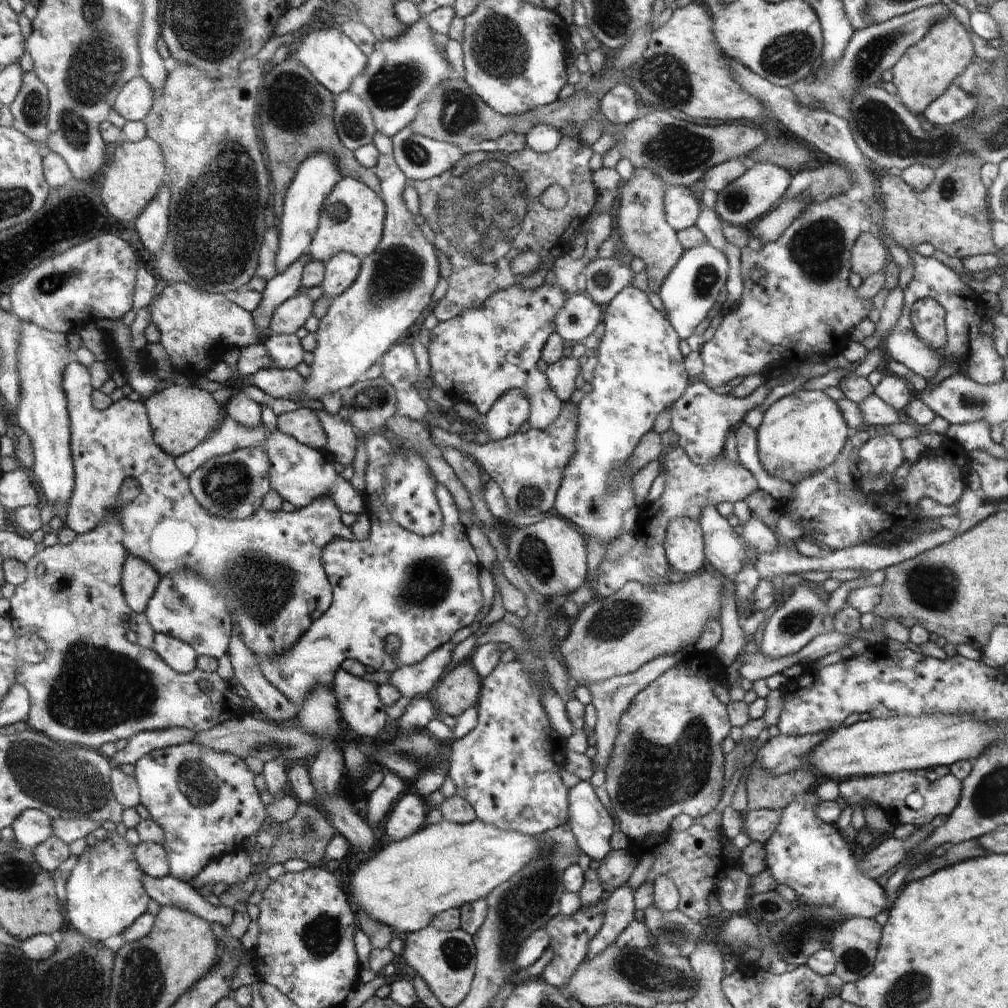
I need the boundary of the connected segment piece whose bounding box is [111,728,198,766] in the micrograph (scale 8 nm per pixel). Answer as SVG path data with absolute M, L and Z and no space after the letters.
M174 728L170 731L144 732L134 736L122 752L116 753L111 759L115 765L138 765L146 756L154 752L193 743L198 733L188 728Z

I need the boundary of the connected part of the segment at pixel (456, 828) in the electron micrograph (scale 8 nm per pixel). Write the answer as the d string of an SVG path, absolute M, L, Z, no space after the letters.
M443 819L441 823L426 823L418 833L402 841L391 841L374 858L362 864L350 884L354 902L373 920L386 924L395 934L406 934L426 929L433 917L452 908L486 899L494 888L510 881L522 868L537 858L541 844L532 836L514 830L497 828L479 819L470 823L454 823Z

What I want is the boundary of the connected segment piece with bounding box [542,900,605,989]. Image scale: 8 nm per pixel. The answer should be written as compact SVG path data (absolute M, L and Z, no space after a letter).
M603 900L593 906L581 907L570 917L556 916L544 928L551 936L554 945L554 957L544 968L542 978L556 989L562 989L569 982L573 973L581 967L582 962L586 960L589 953L589 944L593 941L594 936L601 931L603 923L605 923L605 902Z

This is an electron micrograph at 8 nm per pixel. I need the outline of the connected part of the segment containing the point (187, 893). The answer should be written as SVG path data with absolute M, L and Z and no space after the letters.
M145 875L147 892L164 907L175 907L200 915L210 923L220 923L230 928L235 922L237 908L228 906L212 906L200 896L190 882L183 882L173 875L164 879L156 879Z

